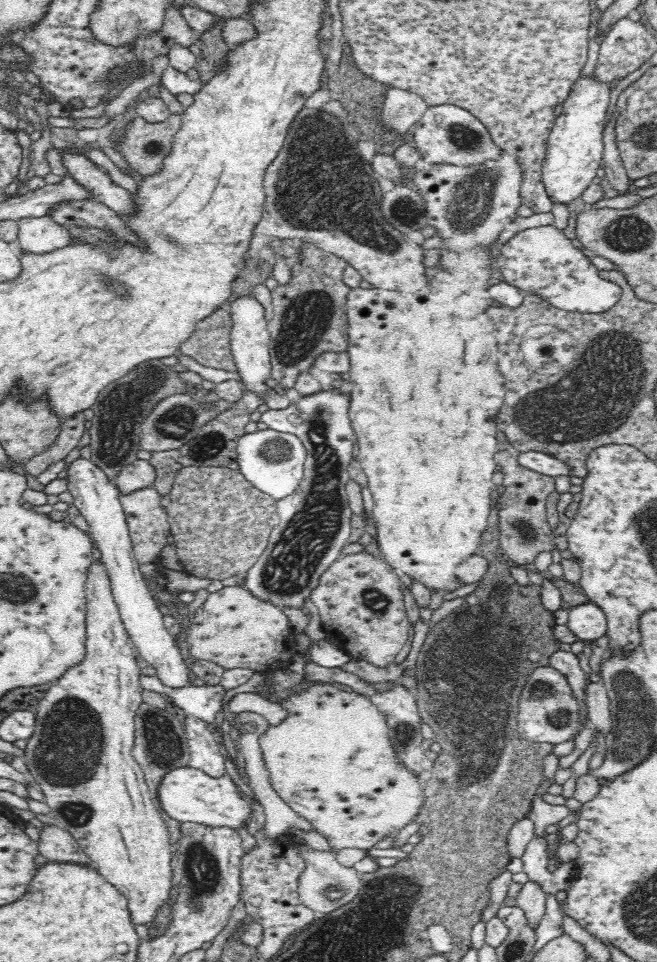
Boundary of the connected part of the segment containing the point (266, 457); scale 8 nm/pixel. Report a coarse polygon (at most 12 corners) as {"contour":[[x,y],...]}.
{"contour":[[290,432],[238,438],[244,478],[274,500],[303,478],[307,452]]}

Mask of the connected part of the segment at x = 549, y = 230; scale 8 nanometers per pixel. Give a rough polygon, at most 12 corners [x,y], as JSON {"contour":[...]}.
{"contour":[[562,230],[516,233],[502,280],[575,313],[622,296]]}

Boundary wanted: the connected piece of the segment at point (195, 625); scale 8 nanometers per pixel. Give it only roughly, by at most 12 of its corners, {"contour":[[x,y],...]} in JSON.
{"contour":[[244,586],[183,618],[195,659],[269,673],[299,655],[279,606]]}

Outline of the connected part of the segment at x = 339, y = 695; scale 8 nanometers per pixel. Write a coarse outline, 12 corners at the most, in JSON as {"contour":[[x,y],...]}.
{"contour":[[315,683],[258,736],[272,789],[333,848],[425,803],[384,713]]}

